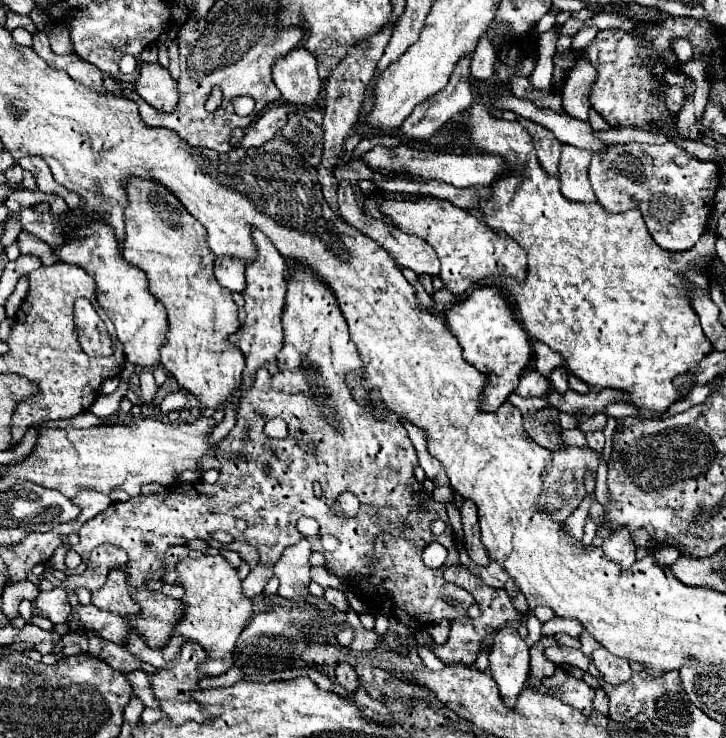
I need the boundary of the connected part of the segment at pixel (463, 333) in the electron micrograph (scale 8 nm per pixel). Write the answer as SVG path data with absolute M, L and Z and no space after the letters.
M481 286L473 290L463 302L451 306L447 312L447 326L457 336L463 348L463 358L469 360L469 364L483 372L489 380L483 392L481 410L497 410L499 404L503 404L517 388L521 372L533 360L535 338L525 332L525 328L515 318L511 304L495 286Z

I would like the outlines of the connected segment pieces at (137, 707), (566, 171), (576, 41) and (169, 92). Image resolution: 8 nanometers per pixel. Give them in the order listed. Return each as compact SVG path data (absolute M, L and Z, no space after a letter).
M133 696L131 700L129 700L129 704L125 706L125 712L123 712L123 718L125 718L125 722L137 722L139 718L141 718L141 712L145 710L145 704L137 698L137 696Z
M569 144L561 146L561 162L559 162L559 180L561 194L573 202L595 202L593 188L587 178L587 168L593 152L579 150Z
M583 28L577 36L573 37L572 49L576 51L583 50L595 39L597 33L597 28Z
M141 64L141 76L137 80L137 94L163 112L173 112L179 102L177 80L171 76L169 68L161 64Z

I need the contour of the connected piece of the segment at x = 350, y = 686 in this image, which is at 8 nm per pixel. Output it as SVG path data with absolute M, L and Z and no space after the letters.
M337 664L337 668L335 668L335 678L337 678L337 682L343 686L343 688L347 688L347 690L357 690L359 688L359 678L357 678L357 674L355 674L355 668L353 666L349 666L349 664Z

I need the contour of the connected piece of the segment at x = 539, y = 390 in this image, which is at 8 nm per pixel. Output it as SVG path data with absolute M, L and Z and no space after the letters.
M529 370L527 374L521 376L517 394L519 394L519 396L543 396L549 388L551 388L551 384L549 384L547 378L543 378L543 376L541 376L539 372L535 372L535 370Z

